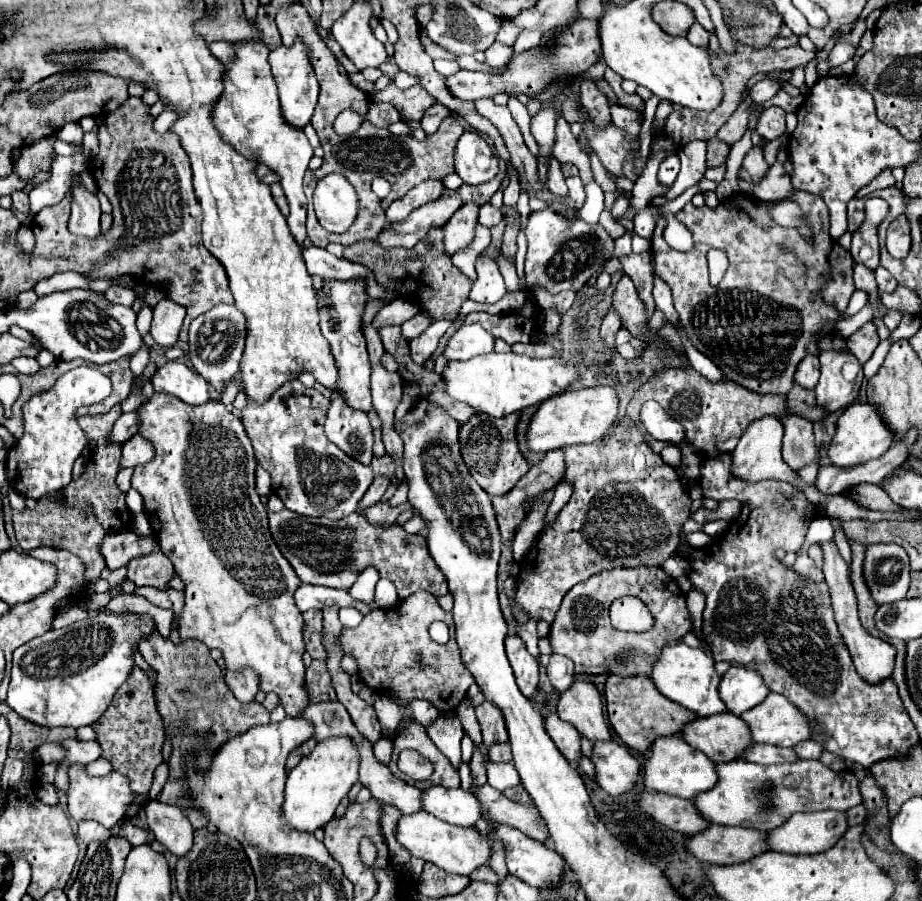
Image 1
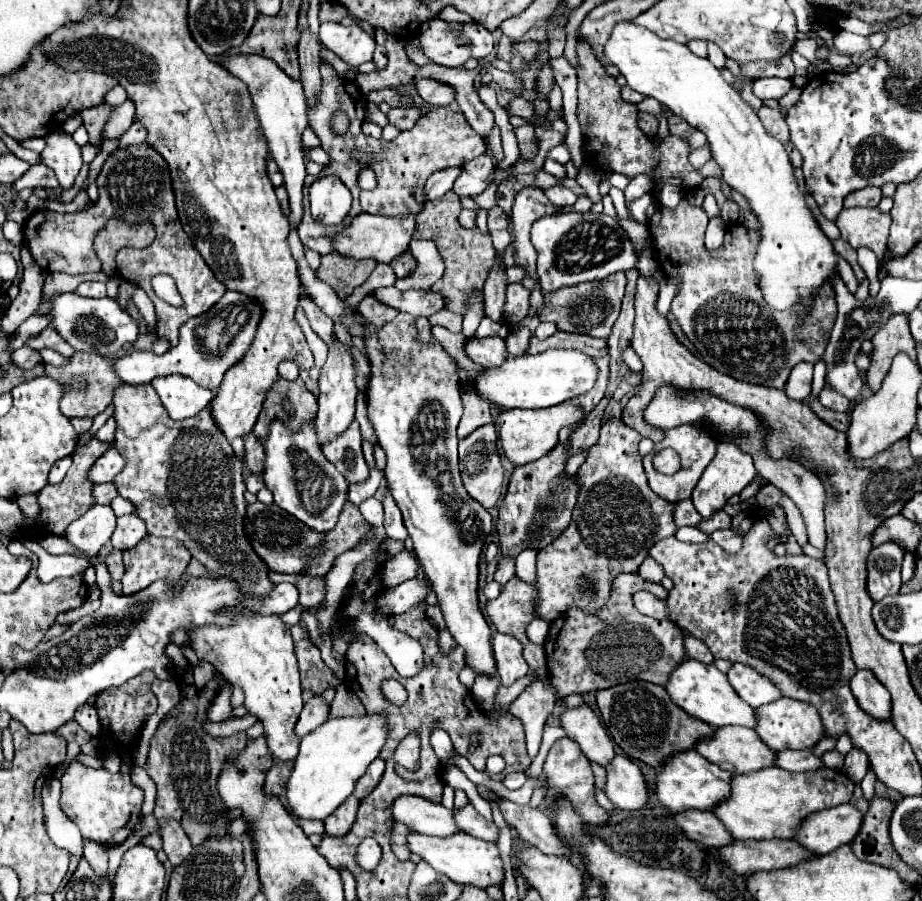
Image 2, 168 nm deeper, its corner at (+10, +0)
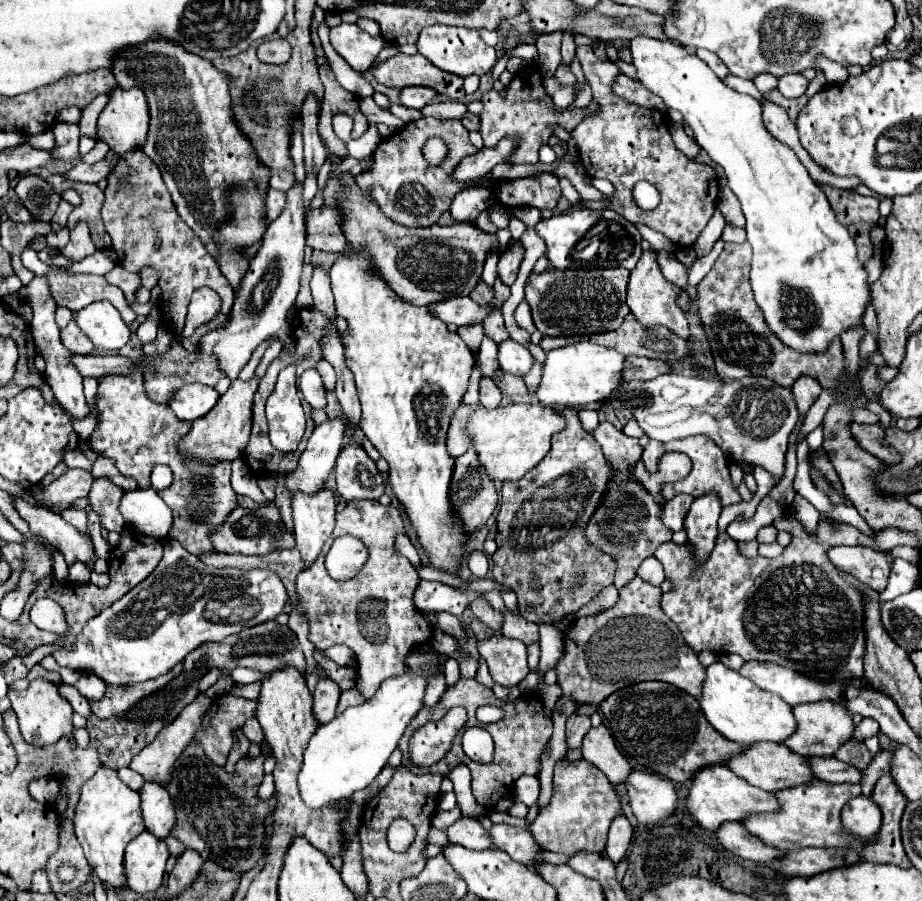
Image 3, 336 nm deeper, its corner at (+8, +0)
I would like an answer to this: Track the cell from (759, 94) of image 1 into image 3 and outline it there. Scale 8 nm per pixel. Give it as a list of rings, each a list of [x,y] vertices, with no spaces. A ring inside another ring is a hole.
[[[789,74],[789,76],[783,76],[779,78],[779,90],[785,98],[799,98],[805,94],[809,86],[809,80],[801,74]]]

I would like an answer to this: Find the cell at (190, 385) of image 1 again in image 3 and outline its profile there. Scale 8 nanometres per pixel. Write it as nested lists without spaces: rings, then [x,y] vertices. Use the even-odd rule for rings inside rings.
[[[187,384],[169,402],[169,408],[177,414],[179,420],[193,422],[197,418],[203,418],[207,412],[211,412],[217,400],[219,400],[219,394],[215,388],[205,384]]]

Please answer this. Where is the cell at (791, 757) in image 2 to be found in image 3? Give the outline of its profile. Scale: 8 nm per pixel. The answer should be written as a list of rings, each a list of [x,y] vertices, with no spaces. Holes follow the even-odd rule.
[[[829,756],[829,758],[809,758],[809,764],[813,768],[813,774],[819,780],[825,780],[825,782],[859,784],[861,778],[863,778],[861,770],[857,770],[857,768],[845,764],[845,762],[839,762],[833,756]]]

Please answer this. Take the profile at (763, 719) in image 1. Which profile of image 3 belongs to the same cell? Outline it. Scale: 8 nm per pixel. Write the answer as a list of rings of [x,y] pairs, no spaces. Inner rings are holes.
[[[817,702],[817,704],[799,704],[795,706],[795,718],[797,718],[797,732],[793,736],[789,736],[789,740],[785,740],[787,748],[801,754],[801,756],[833,756],[839,746],[843,746],[845,742],[851,740],[855,724],[851,720],[851,714],[845,706],[837,704],[829,704],[829,702]]]

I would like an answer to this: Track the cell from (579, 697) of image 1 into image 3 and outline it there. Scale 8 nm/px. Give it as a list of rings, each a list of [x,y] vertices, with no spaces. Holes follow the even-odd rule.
[[[605,726],[587,732],[583,738],[583,758],[597,766],[613,784],[623,784],[631,774],[629,762],[617,750],[615,740]]]

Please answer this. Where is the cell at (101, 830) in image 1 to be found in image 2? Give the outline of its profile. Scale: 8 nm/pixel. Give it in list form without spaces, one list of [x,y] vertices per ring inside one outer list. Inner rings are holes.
[[[83,840],[83,856],[93,864],[95,872],[107,872],[107,848],[93,840]]]

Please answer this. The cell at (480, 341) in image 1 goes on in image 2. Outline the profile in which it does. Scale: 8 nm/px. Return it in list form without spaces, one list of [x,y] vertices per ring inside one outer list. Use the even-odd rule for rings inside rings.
[[[499,336],[467,340],[465,352],[479,366],[499,366],[507,358],[505,340],[499,338]]]

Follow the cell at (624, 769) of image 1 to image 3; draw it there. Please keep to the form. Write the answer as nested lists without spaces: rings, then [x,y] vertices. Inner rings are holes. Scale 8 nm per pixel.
[[[631,772],[627,782],[629,806],[641,826],[657,826],[677,810],[677,792],[671,780],[655,774]]]

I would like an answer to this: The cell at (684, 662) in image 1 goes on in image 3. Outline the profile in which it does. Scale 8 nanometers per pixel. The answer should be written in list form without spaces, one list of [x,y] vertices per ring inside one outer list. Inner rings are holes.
[[[719,660],[707,668],[707,678],[699,702],[709,724],[727,740],[739,742],[743,746],[757,742],[783,742],[797,730],[793,706],[789,706],[781,696],[761,690],[749,678],[727,668]]]

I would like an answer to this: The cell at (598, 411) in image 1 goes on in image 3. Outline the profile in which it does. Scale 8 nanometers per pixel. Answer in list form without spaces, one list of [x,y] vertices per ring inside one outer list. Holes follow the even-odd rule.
[[[511,404],[495,410],[477,408],[467,422],[467,434],[471,436],[473,450],[479,462],[485,466],[487,476],[493,482],[517,482],[531,468],[535,468],[549,452],[553,432],[561,430],[561,416],[549,406]]]

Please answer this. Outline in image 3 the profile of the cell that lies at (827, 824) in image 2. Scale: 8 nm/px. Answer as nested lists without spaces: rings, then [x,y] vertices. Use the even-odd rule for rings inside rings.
[[[857,796],[849,800],[849,804],[845,804],[841,818],[843,818],[845,830],[865,840],[865,838],[873,838],[875,834],[879,834],[883,814],[871,798]]]

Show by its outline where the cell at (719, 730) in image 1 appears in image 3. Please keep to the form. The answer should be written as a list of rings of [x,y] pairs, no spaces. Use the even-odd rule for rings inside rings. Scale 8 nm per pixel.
[[[769,742],[753,744],[753,748],[745,748],[745,752],[741,756],[735,756],[729,762],[729,768],[737,776],[741,776],[749,784],[753,784],[765,792],[779,792],[779,790],[803,786],[803,784],[809,784],[811,780],[815,780],[807,758],[791,752],[785,744],[769,744]]]

